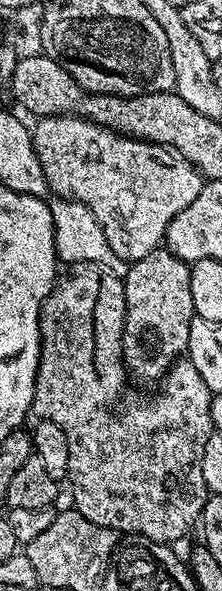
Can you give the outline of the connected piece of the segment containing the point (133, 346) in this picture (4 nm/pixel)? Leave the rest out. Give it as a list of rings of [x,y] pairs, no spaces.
[[[158,247],[143,259],[132,262],[123,280],[125,368],[132,376],[134,373],[137,377],[164,378],[173,368],[175,359],[180,358],[189,348],[189,332],[195,316],[191,303],[189,265],[170,253],[168,248]]]

